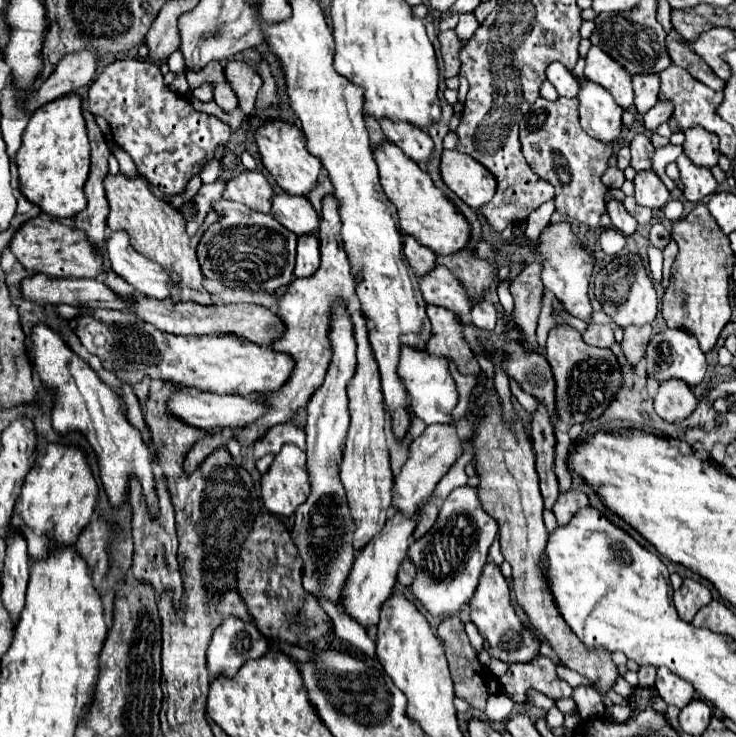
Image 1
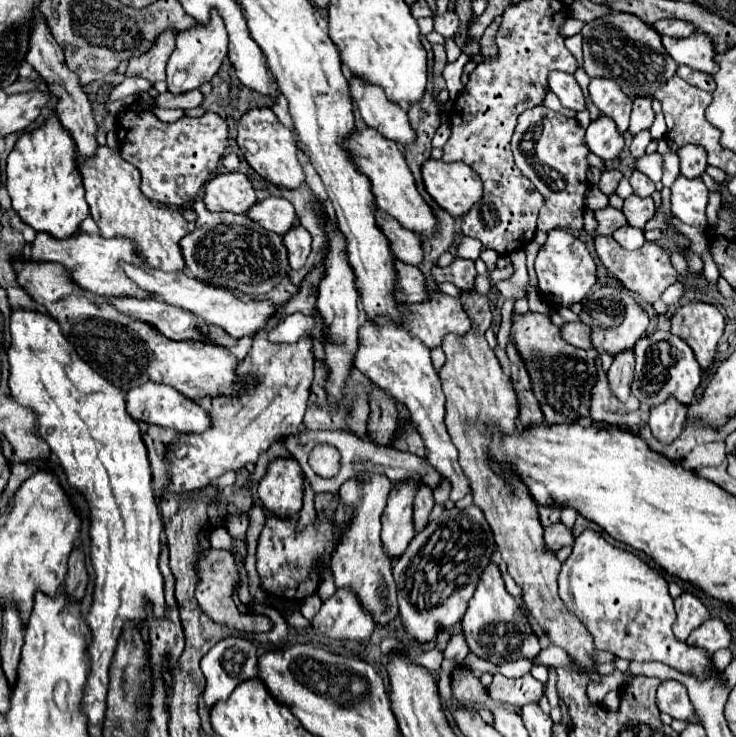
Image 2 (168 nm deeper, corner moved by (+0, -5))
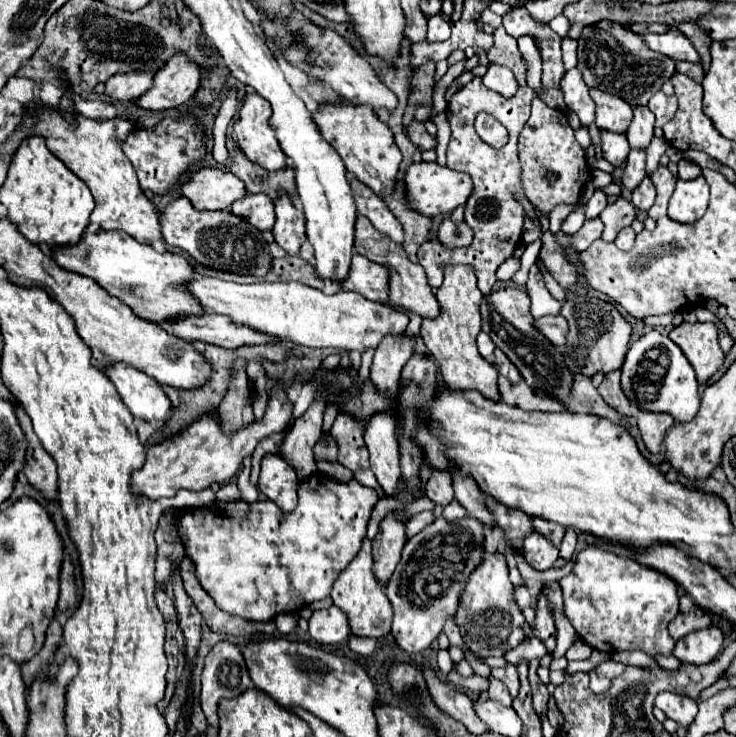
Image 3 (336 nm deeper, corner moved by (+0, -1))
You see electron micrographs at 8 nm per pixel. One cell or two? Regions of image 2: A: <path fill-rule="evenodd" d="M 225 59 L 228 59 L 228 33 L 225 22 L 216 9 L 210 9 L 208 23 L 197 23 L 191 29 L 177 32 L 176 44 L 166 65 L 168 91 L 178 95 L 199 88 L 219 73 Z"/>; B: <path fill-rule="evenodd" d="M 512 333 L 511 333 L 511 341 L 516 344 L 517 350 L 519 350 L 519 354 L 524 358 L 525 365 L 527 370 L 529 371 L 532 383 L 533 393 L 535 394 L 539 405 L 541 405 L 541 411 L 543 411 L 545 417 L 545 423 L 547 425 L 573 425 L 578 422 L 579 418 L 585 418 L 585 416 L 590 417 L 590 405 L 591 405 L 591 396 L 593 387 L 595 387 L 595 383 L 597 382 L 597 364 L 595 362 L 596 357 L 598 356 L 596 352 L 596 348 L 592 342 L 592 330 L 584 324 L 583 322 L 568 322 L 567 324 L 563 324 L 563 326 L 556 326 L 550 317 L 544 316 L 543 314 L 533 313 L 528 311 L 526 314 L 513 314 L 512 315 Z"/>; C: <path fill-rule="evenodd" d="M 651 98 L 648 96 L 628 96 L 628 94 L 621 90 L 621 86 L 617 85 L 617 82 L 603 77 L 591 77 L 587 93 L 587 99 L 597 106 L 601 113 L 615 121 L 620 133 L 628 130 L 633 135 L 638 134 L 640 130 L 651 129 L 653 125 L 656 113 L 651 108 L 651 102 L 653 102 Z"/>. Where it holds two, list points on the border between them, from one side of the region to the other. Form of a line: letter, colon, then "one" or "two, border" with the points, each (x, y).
A: one
B: two, border (560, 327), (561, 334), (573, 345), (595, 352)
C: two, border (634, 97), (631, 103), (628, 129)

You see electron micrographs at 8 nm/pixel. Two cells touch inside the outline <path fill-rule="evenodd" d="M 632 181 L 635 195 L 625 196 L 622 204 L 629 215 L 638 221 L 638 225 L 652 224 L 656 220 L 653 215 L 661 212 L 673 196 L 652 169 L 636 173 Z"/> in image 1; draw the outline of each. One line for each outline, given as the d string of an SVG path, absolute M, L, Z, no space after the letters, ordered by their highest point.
M652 169L636 173L632 181L635 185L634 198L637 205L661 212L667 202L673 198Z
M625 196L622 204L625 207L625 210L629 212L629 215L632 215L632 217L638 221L638 225L645 226L649 223L652 224L655 222L656 217L653 218L653 215L656 215L656 212L649 209L649 207L637 205L637 202L635 202L635 198L633 196Z

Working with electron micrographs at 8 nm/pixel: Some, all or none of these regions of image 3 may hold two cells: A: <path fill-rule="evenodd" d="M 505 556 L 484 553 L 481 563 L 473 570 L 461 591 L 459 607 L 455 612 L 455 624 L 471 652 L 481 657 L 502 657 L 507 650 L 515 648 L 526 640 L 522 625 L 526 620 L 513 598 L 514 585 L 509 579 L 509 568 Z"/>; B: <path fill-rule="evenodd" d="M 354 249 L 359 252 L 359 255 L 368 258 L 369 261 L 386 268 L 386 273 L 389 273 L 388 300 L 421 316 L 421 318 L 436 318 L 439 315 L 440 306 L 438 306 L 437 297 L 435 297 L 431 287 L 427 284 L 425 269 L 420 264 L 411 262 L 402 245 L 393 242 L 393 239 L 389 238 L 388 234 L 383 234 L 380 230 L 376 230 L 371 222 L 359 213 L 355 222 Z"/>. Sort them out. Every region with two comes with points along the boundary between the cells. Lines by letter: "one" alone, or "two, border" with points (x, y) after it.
A: one
B: one

